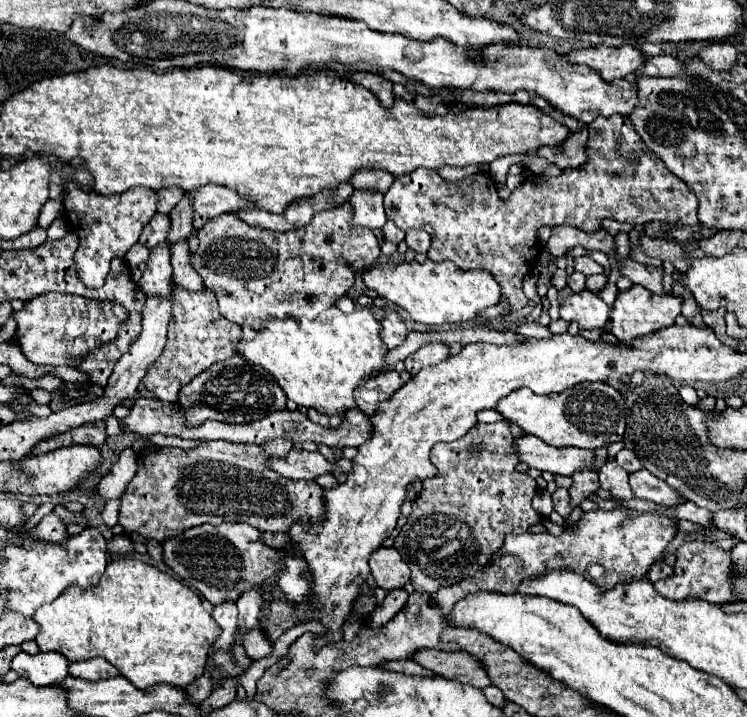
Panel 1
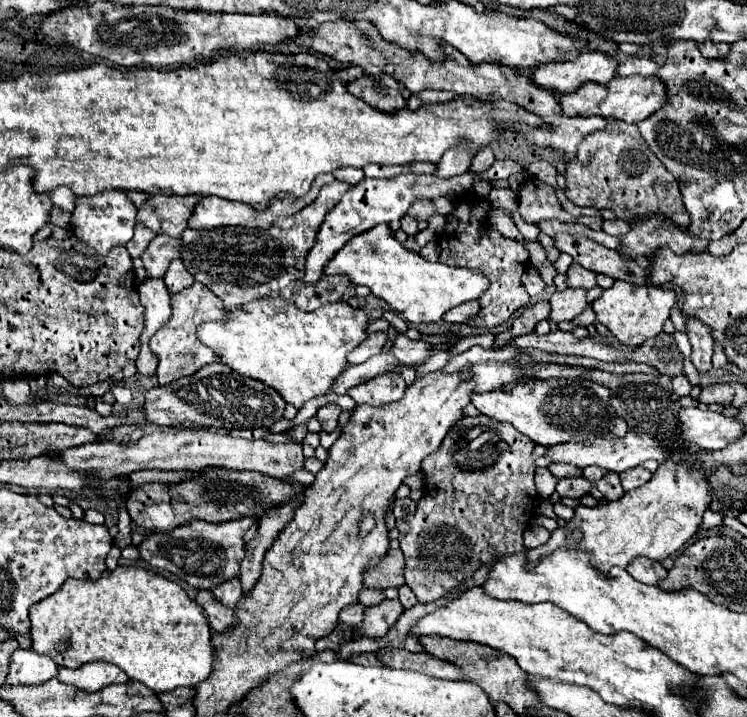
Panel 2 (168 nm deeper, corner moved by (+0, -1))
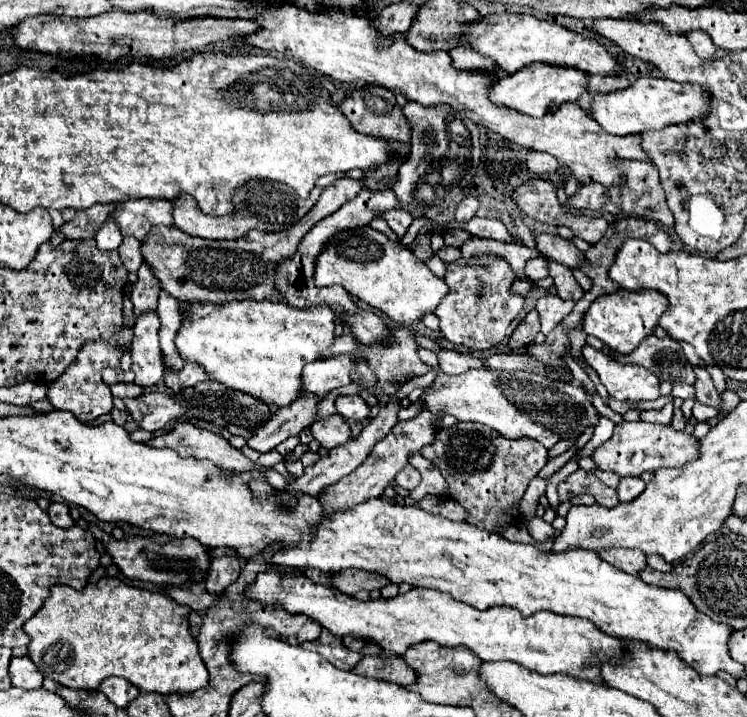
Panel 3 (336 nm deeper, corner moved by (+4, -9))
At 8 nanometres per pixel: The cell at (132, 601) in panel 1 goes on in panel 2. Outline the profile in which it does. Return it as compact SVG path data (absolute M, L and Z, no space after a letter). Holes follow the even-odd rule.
M120 565L114 571L104 571L98 581L68 579L58 593L30 607L30 637L32 649L52 657L60 667L76 669L90 661L114 663L130 679L144 683L152 691L196 687L196 683L212 673L214 663L210 625L204 609L178 583L142 567Z

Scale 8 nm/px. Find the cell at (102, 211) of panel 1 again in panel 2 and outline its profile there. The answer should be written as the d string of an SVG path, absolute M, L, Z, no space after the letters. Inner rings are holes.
M104 191L94 197L76 199L76 209L72 213L70 229L80 241L92 247L98 257L106 257L112 247L126 245L132 239L136 227L136 211L138 209L132 203L132 199L126 195L126 191Z

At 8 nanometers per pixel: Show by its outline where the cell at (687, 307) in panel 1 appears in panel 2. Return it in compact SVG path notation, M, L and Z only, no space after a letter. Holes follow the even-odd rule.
M686 317L686 335L692 343L692 363L698 371L708 371L712 367L712 349L714 339L712 331L708 331L706 323L698 323L698 319Z

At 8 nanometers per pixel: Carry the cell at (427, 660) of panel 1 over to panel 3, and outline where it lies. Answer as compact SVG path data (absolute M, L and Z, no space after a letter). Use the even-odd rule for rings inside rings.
M378 655L378 657L362 657L358 665L352 669L356 675L396 683L396 685L410 685L416 681L414 669L406 665L402 657L390 657L390 655Z

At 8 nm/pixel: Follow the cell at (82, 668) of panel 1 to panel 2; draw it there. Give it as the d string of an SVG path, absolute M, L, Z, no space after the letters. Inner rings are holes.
M100 661L84 663L84 667L78 667L78 669L60 667L58 679L62 683L74 685L74 687L84 689L84 691L98 691L98 689L102 689L106 685L126 683L128 681L124 671L120 671L116 665L100 663Z

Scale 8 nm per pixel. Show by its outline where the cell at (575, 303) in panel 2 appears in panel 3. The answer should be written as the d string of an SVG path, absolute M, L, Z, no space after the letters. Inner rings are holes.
M544 295L536 301L536 311L540 313L540 323L542 323L542 333L548 335L570 311L574 309L572 301L564 301L558 295Z

